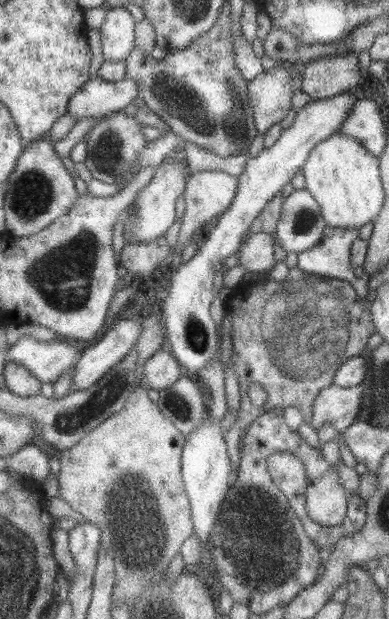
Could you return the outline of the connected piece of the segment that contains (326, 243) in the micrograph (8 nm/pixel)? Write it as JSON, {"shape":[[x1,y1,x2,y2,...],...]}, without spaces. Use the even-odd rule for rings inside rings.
{"shape":[[326,225,322,239,313,248,298,254,297,267,308,273,350,282,353,286,357,286,356,289,363,288,366,284,365,279,360,281,353,273,354,266,351,260,351,247,357,239,359,239,359,229,335,228]]}

